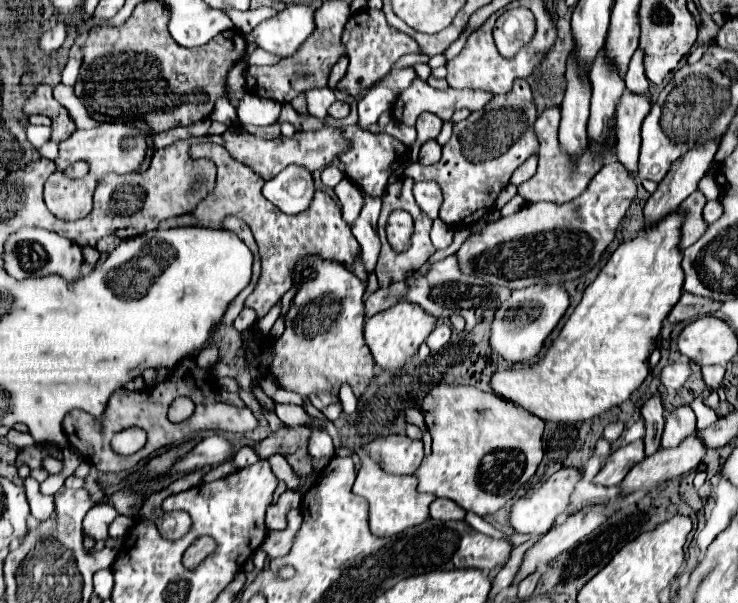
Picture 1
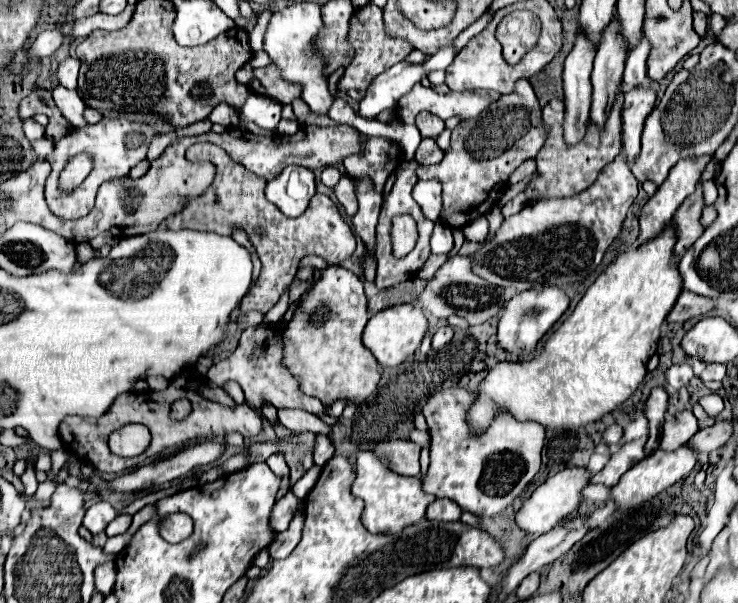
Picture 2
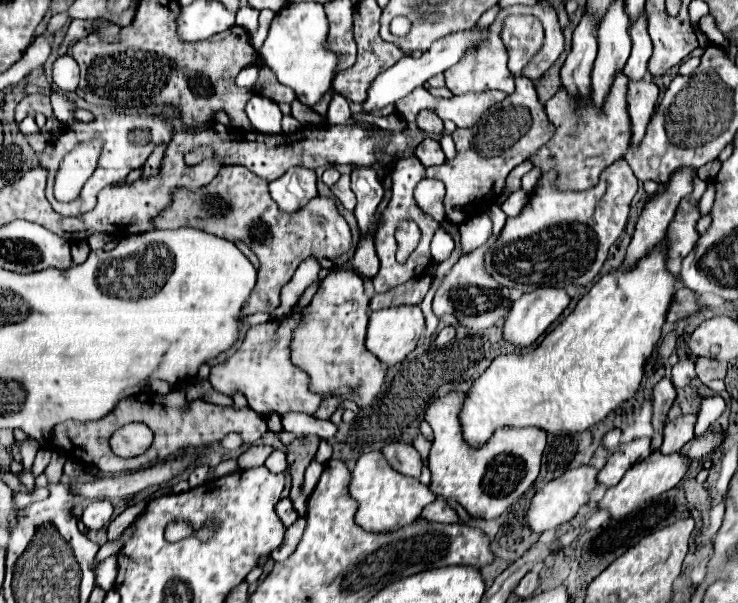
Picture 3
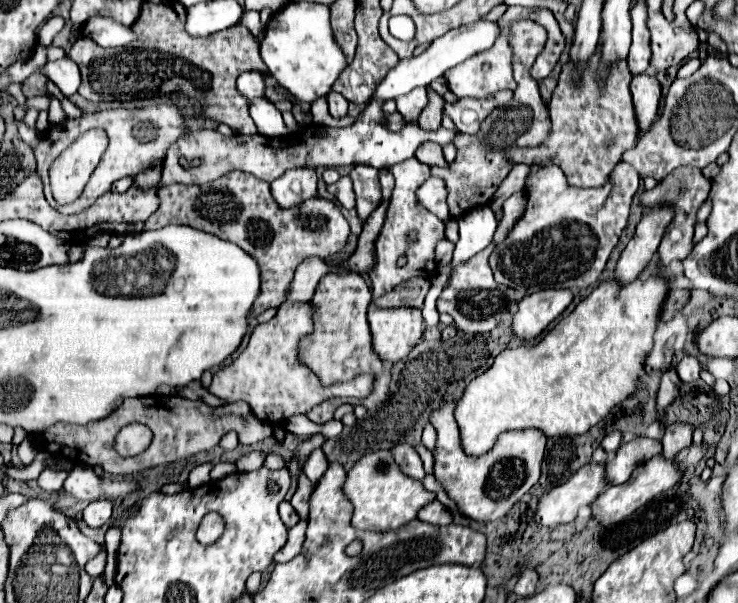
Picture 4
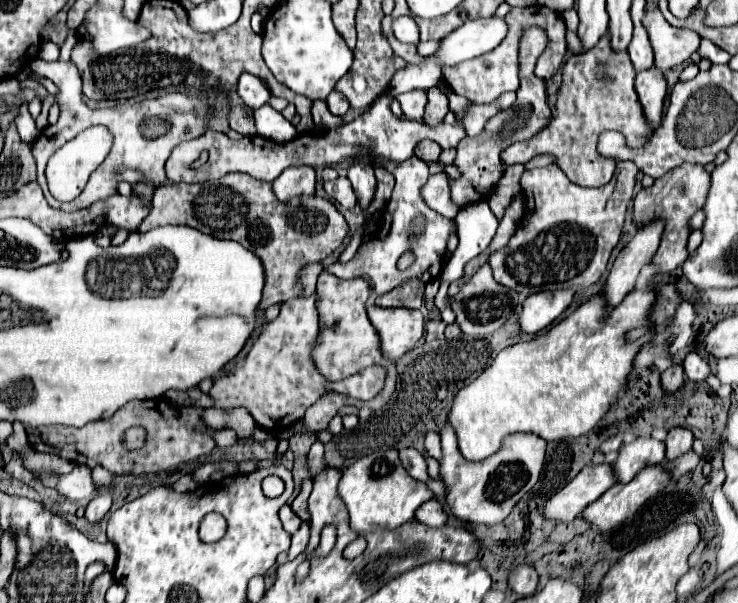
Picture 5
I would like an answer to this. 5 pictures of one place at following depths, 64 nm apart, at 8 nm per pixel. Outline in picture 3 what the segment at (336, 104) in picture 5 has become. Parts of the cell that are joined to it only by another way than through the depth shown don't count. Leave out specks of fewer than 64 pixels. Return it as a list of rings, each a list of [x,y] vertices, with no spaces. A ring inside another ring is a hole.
[[[334,94],[332,102],[330,102],[330,106],[328,106],[326,118],[328,118],[330,124],[362,124],[362,122],[352,120],[350,104],[348,104],[348,100],[342,98],[340,94]]]

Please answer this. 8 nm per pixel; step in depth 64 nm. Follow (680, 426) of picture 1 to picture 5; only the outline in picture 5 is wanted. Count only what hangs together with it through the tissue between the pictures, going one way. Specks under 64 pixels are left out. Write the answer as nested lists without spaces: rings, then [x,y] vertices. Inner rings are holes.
[[[672,428],[668,430],[668,436],[664,440],[666,444],[666,460],[674,460],[680,454],[686,454],[692,450],[694,436],[688,428]]]

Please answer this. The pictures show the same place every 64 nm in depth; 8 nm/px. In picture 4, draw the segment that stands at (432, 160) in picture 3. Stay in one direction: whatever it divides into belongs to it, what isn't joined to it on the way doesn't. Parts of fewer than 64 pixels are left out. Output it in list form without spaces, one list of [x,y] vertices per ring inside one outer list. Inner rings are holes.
[[[424,142],[416,150],[416,158],[428,166],[446,166],[446,160],[442,156],[442,146],[438,146],[436,142]]]

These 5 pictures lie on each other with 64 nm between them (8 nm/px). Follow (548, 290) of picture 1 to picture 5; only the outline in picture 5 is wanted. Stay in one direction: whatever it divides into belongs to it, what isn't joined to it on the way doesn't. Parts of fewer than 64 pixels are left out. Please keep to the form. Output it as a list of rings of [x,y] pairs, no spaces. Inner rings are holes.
[[[556,290],[546,294],[532,294],[522,302],[522,312],[518,314],[520,330],[526,334],[536,334],[556,320],[572,302],[572,290]]]

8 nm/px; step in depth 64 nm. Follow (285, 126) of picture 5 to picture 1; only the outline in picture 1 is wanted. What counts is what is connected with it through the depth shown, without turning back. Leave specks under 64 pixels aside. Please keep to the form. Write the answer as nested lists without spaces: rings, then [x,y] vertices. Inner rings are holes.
[[[246,94],[238,102],[236,112],[238,112],[238,120],[242,124],[270,126],[270,124],[278,122],[280,108],[282,108],[282,104],[278,104],[278,102],[266,102],[266,98],[258,98],[258,96]]]

